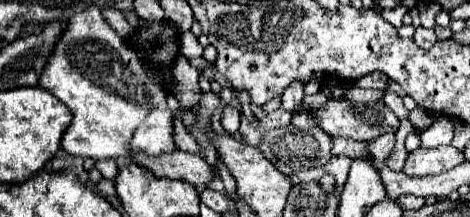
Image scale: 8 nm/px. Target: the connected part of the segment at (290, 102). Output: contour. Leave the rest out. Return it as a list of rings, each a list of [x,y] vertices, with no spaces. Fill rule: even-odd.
[[[295,83],[295,85],[289,85],[285,89],[285,93],[281,95],[281,109],[285,111],[295,111],[303,101],[303,85]]]

